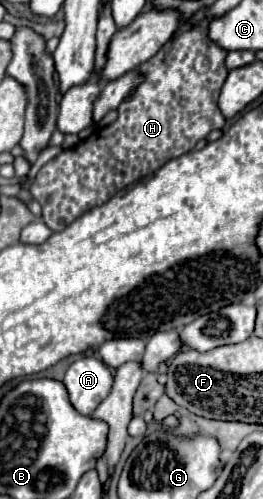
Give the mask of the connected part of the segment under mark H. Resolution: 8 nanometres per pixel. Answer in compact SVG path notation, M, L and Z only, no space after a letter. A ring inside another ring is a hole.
M211 18L191 26L191 24L181 24L175 32L175 36L147 62L135 68L137 74L143 76L143 82L133 88L133 92L121 102L119 118L109 124L107 128L97 128L87 140L79 142L75 148L63 150L57 158L47 162L35 176L35 182L31 184L31 194L33 198L41 204L43 212L41 218L43 222L53 230L61 232L67 228L73 220L83 216L87 210L105 204L109 198L113 198L119 190L127 188L129 184L151 176L155 170L159 170L165 162L179 158L187 154L201 138L205 138L211 130L221 130L225 126L225 118L221 110L217 108L217 98L219 90L227 78L227 68L223 64L223 56L227 52L219 48L217 44L211 44L207 40L207 24ZM205 56L209 60L207 72L197 72L195 70L195 58Z

